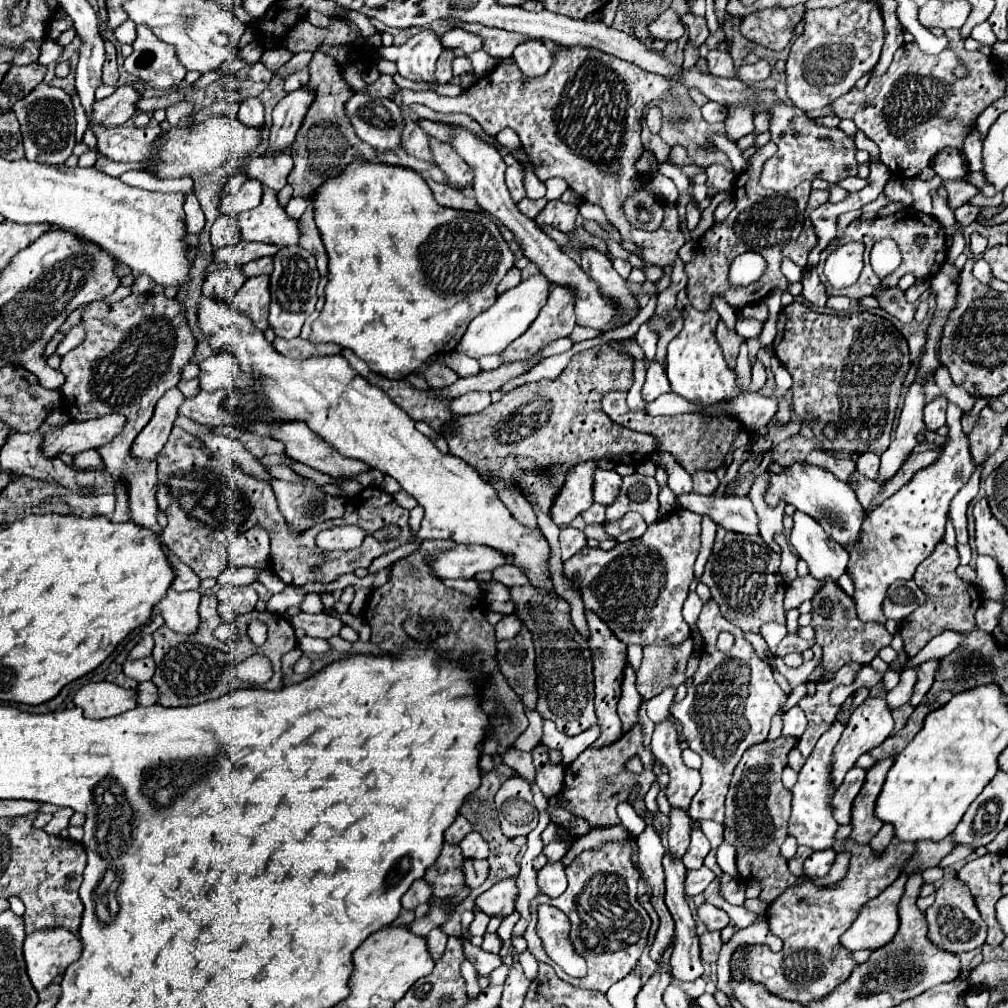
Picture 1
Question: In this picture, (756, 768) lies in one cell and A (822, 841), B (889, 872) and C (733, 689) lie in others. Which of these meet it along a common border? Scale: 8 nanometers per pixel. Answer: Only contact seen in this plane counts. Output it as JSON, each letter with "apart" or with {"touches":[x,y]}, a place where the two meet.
{"A":{"touches":[790,812]},"B":{"touches":[784,891]},"C":{"touches":[732,775]}}

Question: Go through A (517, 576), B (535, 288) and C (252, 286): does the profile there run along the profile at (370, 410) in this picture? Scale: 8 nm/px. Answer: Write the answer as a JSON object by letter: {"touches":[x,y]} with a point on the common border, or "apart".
{"A":{"touches":[522,572]},"B":"apart","C":{"touches":[246,316]}}

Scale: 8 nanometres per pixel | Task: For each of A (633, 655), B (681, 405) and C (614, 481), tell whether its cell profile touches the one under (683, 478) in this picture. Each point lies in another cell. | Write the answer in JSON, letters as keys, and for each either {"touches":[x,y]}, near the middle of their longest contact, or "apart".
{"A":"apart","B":"apart","C":"apart"}

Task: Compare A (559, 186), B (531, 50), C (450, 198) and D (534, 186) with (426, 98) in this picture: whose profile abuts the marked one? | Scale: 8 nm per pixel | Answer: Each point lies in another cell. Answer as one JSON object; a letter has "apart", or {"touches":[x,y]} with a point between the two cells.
{"A":{"touches":[560,178]},"B":{"touches":[537,76]},"C":"apart","D":{"touches":[537,177]}}

